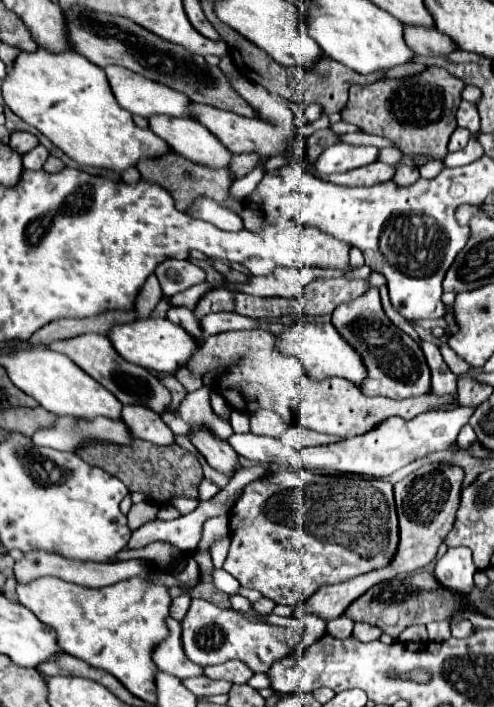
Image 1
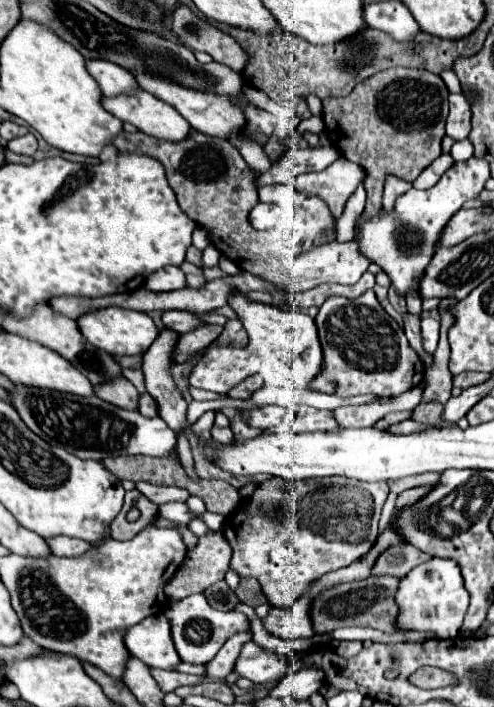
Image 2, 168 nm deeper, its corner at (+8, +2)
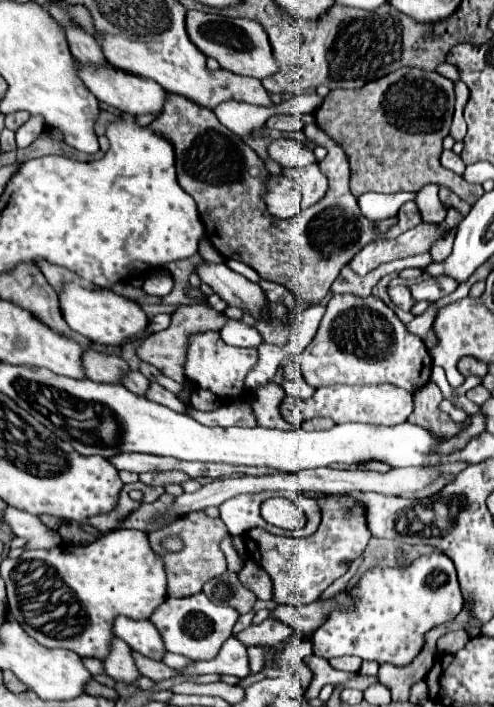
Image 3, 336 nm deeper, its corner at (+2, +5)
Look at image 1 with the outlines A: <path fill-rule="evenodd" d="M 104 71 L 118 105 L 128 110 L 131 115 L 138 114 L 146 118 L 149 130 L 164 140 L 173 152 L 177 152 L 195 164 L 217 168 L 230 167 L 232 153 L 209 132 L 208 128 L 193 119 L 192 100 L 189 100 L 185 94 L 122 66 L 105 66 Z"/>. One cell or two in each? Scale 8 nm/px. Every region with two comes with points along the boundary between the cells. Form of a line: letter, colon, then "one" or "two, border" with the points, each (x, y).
A: two, border (192, 117), (156, 113), (146, 118)

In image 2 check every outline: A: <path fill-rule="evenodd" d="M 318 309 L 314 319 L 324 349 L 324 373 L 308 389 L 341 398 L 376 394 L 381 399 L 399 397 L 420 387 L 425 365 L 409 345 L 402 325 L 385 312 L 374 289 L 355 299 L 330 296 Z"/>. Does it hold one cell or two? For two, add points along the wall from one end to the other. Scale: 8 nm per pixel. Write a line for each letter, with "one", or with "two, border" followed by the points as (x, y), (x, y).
A: one

